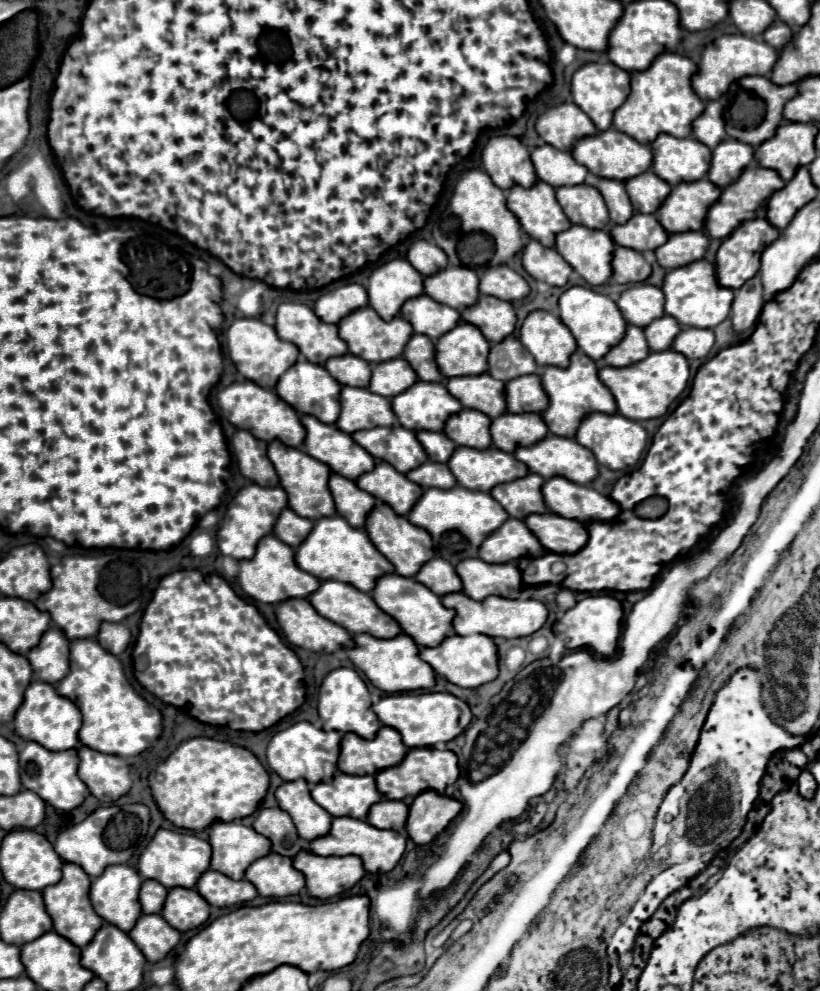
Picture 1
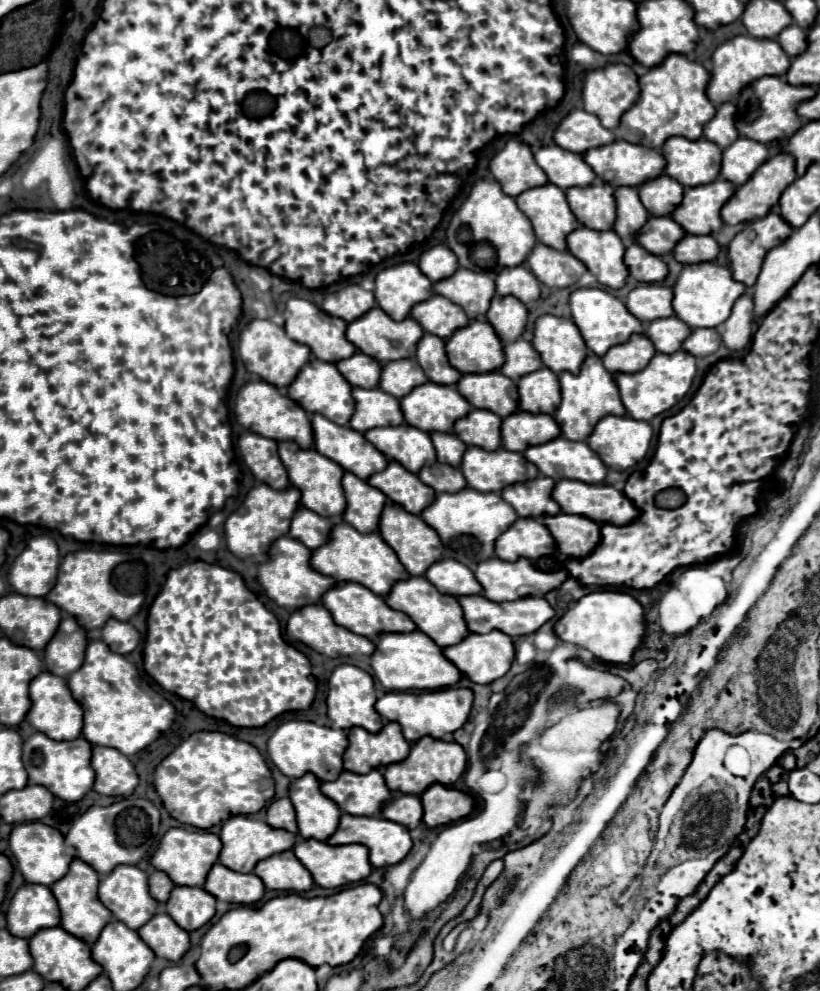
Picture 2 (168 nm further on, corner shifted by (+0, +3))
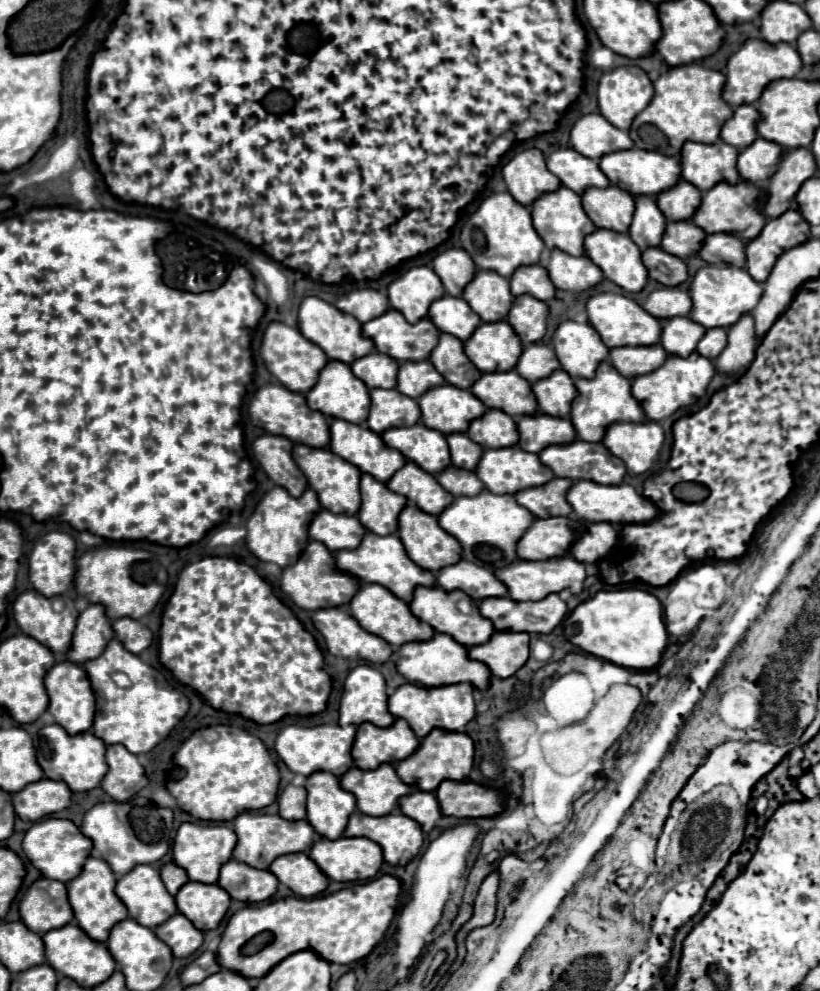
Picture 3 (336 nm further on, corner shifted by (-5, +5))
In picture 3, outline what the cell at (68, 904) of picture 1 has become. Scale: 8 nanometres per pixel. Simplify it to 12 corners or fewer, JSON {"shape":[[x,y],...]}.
{"shape":[[89,857],[67,883],[79,927],[107,941],[127,919],[109,863]]}

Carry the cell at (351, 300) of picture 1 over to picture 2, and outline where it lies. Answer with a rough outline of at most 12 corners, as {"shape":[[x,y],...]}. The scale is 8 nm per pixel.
{"shape":[[346,285],[322,309],[354,321],[376,305],[374,293]]}

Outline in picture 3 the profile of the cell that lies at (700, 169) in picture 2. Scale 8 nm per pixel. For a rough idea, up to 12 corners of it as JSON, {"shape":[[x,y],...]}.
{"shape":[[687,141],[683,179],[701,191],[739,183],[739,151],[723,141]]}

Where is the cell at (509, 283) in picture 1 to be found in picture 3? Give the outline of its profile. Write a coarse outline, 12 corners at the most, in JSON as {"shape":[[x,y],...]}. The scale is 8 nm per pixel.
{"shape":[[527,265],[513,273],[511,293],[539,301],[555,297],[545,267]]}

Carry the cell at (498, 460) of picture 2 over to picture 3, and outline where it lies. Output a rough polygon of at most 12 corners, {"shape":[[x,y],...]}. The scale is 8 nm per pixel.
{"shape":[[517,445],[485,449],[475,473],[491,493],[555,477]]}

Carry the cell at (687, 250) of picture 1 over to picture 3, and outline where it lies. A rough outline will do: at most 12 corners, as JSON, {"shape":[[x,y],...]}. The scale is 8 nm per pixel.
{"shape":[[729,233],[707,235],[699,257],[745,267],[745,243]]}

